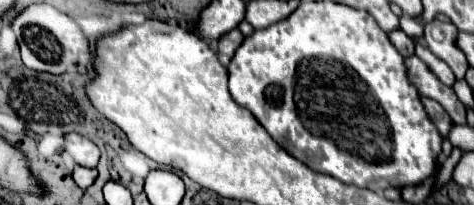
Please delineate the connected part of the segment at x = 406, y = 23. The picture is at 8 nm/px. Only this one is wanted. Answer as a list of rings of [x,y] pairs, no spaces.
[[[401,16],[401,30],[409,36],[409,38],[415,38],[415,36],[423,36],[423,24],[413,20],[411,16]]]

